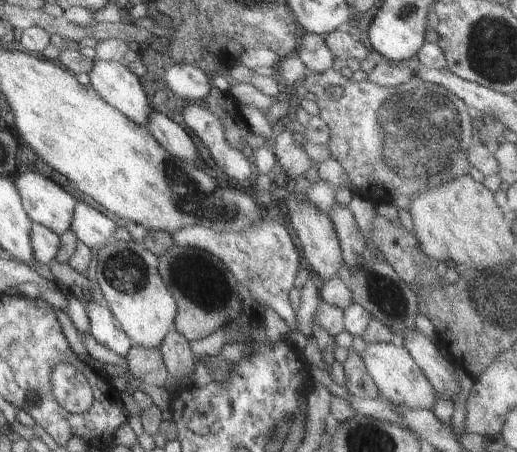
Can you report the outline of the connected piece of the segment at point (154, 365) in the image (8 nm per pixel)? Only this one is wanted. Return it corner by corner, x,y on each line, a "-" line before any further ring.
132,345
125,361
131,374
150,386
167,386
169,376
158,347

